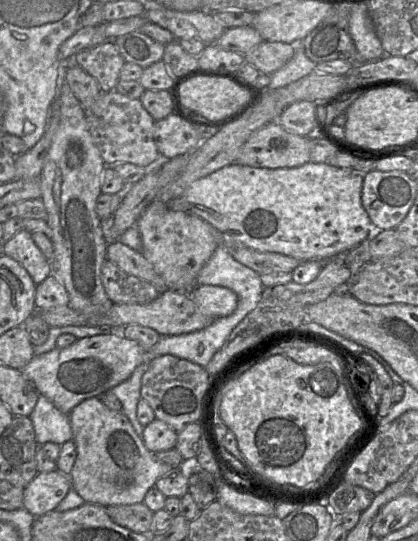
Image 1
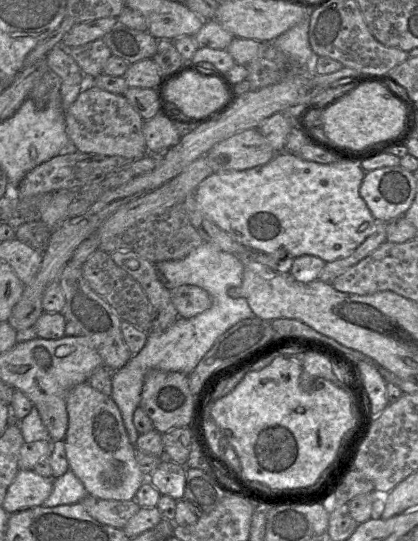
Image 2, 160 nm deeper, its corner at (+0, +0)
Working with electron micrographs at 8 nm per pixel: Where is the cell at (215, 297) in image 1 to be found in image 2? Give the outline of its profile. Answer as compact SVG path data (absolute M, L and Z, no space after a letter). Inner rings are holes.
M188 284L169 288L172 302L179 317L194 317L209 309L212 305L210 294L199 286Z

